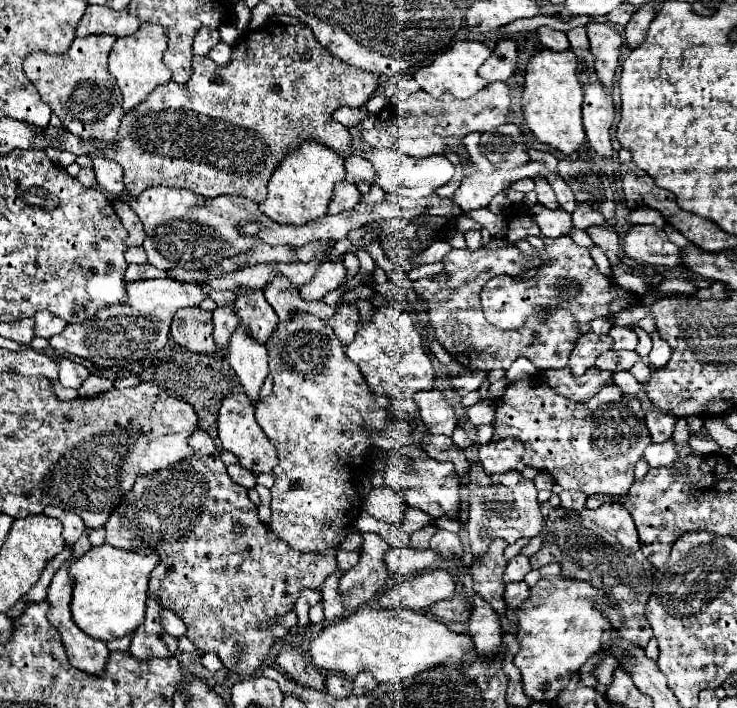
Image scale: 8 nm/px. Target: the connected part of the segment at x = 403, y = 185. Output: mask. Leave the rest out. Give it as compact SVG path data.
M370 149L370 151L366 151L366 159L376 169L376 185L380 185L384 191L398 193L398 195L410 197L410 199L428 197L440 185L448 183L450 177L454 175L454 165L444 155L414 159L414 157L394 151L394 149Z

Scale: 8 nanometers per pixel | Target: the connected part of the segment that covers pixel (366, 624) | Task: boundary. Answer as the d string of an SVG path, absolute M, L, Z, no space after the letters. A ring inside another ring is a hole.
M364 607L348 617L326 625L310 643L310 661L326 671L356 677L360 671L372 671L378 683L392 683L414 677L440 665L444 659L462 659L464 651L474 645L470 635L454 633L444 623L406 607L372 609Z

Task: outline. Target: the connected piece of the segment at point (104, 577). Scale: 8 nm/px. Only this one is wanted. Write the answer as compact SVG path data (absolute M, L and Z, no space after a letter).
M108 543L92 547L86 555L82 555L70 565L70 575L74 579L70 613L74 623L86 635L102 641L132 635L144 621L148 579L156 565L156 555L140 555L134 551L116 549Z

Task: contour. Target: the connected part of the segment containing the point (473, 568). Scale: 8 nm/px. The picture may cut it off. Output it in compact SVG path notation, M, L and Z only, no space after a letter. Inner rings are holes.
M494 539L488 547L488 551L478 559L472 561L470 565L470 573L474 577L474 591L498 613L504 615L504 581L502 581L502 573L508 565L508 561L504 559L504 549L506 549L506 541L502 539Z

